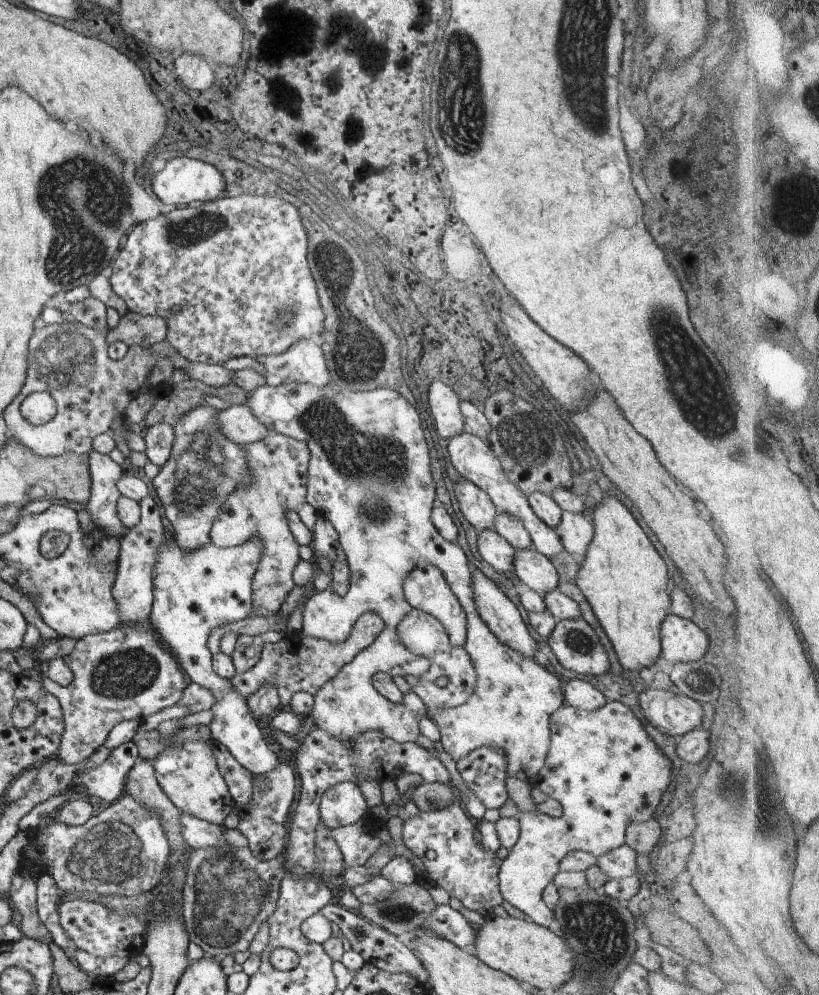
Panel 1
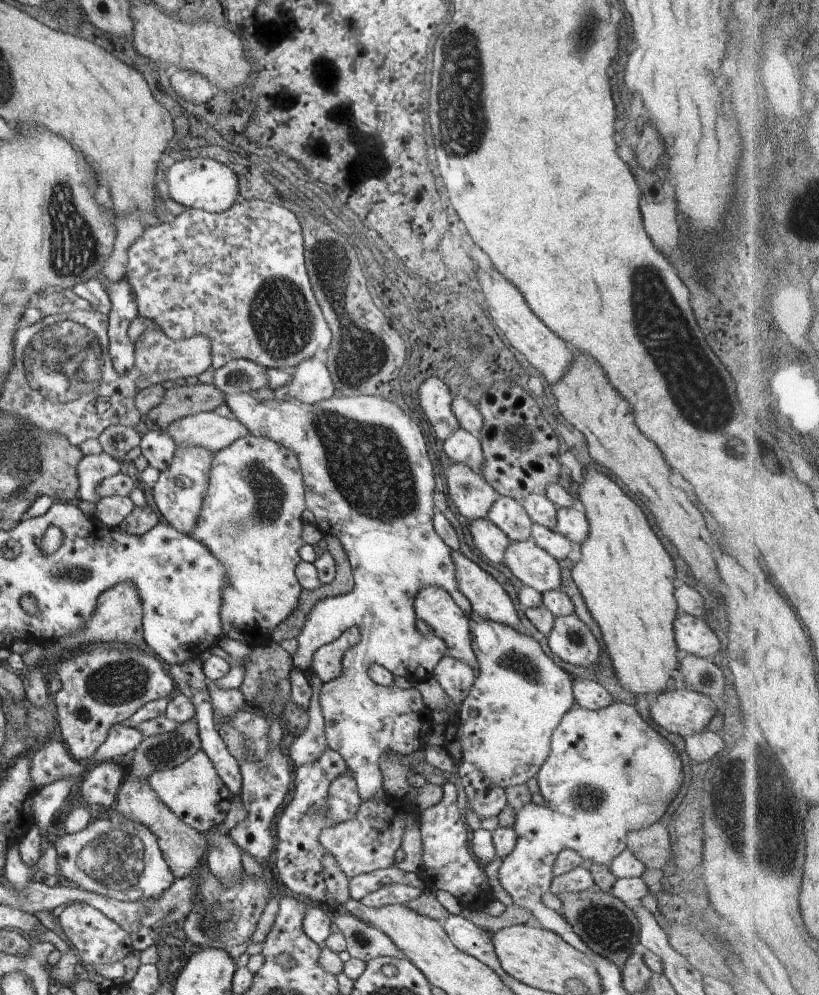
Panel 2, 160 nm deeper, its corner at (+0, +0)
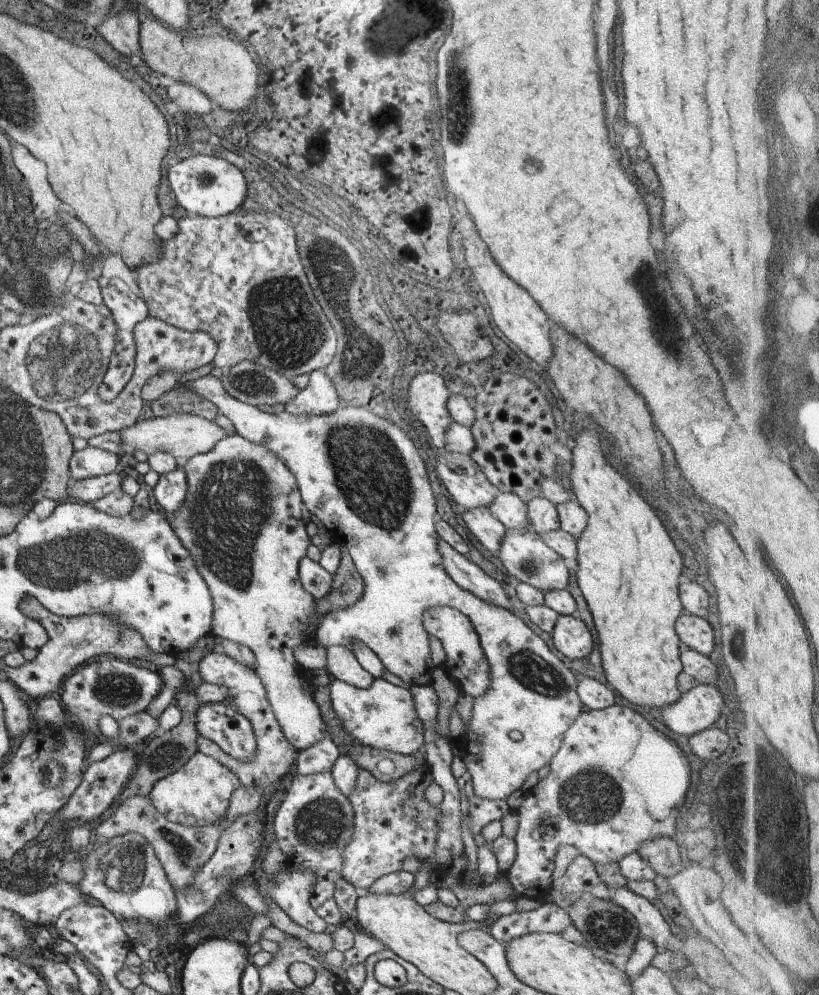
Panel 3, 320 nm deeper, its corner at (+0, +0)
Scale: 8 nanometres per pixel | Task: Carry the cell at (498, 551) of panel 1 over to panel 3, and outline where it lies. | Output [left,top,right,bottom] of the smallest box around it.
[464,507,505,552]

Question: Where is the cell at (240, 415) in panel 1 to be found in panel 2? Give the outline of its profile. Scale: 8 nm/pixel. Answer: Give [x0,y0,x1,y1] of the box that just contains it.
[162,411,250,454]

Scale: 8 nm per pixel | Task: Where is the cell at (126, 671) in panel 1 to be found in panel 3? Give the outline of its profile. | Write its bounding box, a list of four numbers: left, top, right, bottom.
[60,656,163,742]

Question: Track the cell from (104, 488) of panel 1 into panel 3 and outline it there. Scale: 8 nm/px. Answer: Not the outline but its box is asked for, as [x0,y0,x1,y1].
[70,445,119,481]

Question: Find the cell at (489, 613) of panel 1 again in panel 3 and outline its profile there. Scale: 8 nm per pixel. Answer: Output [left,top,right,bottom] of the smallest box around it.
[437,537,514,611]

